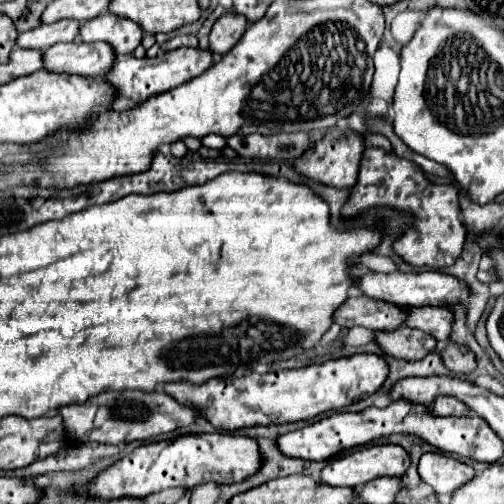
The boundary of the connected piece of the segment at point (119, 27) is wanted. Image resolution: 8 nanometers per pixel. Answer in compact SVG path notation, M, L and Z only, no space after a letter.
M109 12L97 16L89 22L83 22L79 28L81 42L107 42L117 56L131 54L143 38L143 32L131 24L131 20L119 20L119 16L111 16Z

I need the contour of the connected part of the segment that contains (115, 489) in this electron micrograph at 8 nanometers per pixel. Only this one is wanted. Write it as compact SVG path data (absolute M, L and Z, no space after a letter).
M197 434L179 436L175 440L151 442L135 448L123 460L101 470L95 480L85 484L85 496L117 500L117 498L145 498L165 488L195 488L207 482L233 484L255 474L259 470L259 446L247 436L231 434Z

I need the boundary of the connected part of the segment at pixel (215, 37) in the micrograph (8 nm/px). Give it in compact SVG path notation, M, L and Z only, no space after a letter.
M233 12L223 14L209 32L209 52L213 52L215 56L223 56L225 52L229 52L243 36L245 24L247 20L243 20L243 16L235 16Z

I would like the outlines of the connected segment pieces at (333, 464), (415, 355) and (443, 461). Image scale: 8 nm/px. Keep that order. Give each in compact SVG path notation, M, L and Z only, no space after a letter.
M375 444L331 460L321 470L321 484L357 488L381 476L401 476L409 468L407 452L397 444Z
M397 326L395 330L377 332L373 342L383 350L383 354L401 360L421 360L437 344L435 340L431 340L431 336L427 336L427 332L419 332L407 326Z
M425 452L419 460L417 472L439 496L449 496L459 484L465 484L475 474L471 466L439 452Z

